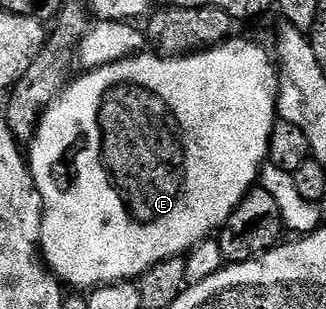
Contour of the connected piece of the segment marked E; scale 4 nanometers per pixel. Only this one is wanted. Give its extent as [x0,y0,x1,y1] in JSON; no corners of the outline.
[26,37,278,289]

